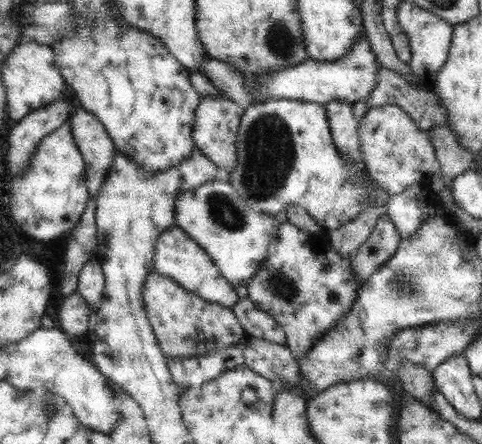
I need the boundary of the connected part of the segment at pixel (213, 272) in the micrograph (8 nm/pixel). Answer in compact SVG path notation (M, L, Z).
M173 226L164 230L157 239L154 254L154 270L163 276L173 279L179 286L185 290L199 295L205 300L216 302L221 306L232 309L232 306L238 301L238 294L233 290L232 284L220 273L216 263L183 229Z

